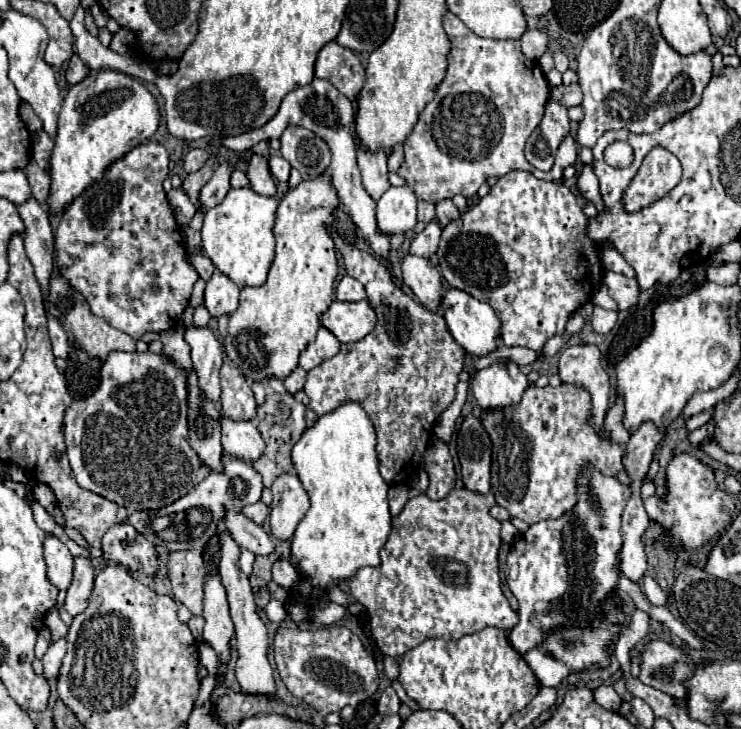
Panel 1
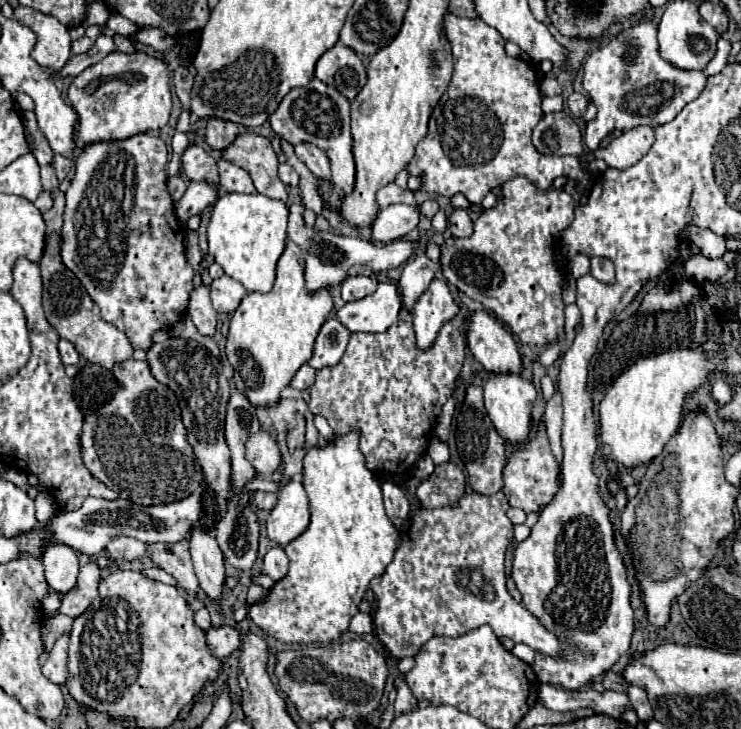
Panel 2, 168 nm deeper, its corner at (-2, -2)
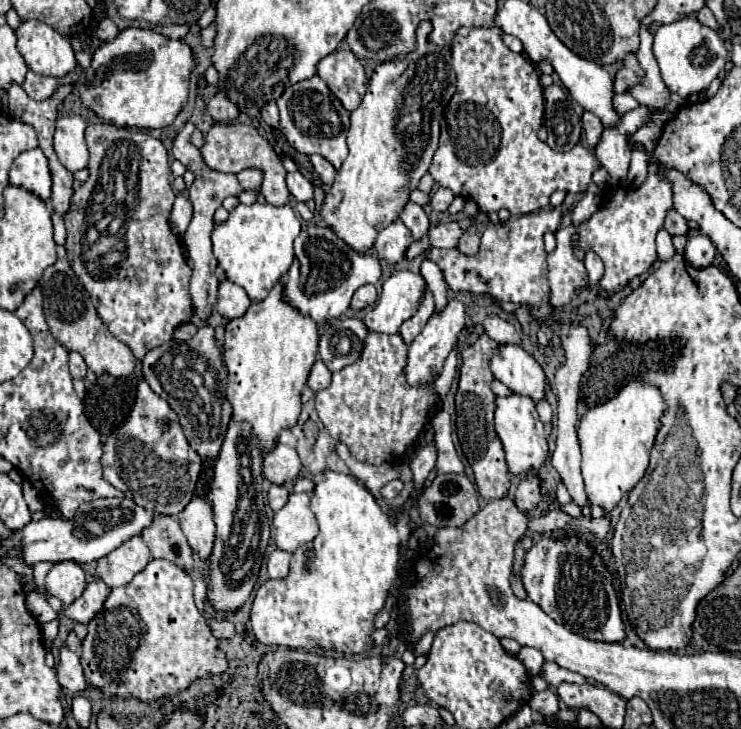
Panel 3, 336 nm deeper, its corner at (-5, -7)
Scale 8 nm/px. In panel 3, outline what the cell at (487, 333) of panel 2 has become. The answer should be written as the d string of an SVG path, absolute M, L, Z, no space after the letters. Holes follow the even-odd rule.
M505 344L505 348L497 350L491 358L491 372L515 394L529 396L533 402L545 398L545 372L539 362L521 346Z

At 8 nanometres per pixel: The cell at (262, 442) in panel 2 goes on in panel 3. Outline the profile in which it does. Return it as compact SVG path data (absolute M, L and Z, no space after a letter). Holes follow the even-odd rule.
M277 444L277 448L263 456L263 472L273 484L293 486L301 472L301 460L295 448Z

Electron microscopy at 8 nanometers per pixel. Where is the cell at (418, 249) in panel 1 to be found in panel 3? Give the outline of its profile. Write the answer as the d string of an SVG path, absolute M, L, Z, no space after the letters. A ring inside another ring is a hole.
M427 290L427 292L425 292L425 302L421 304L421 310L419 310L413 318L405 320L405 322L399 326L399 336L405 340L405 344L411 344L413 338L421 332L421 328L427 324L429 316L433 314L433 308L435 308L435 304L433 304L433 294Z

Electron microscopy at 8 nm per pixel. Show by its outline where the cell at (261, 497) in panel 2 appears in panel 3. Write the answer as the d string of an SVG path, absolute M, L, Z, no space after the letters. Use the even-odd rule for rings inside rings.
M271 486L271 490L269 490L269 506L271 506L271 510L273 512L277 512L277 510L281 510L283 506L285 506L285 502L287 502L287 498L289 498L289 488L287 486Z

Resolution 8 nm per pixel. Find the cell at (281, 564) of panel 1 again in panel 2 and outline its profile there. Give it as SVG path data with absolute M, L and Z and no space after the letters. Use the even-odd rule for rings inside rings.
M274 547L266 553L264 557L264 573L268 577L272 577L274 581L280 581L288 575L288 557L284 553L284 549Z

